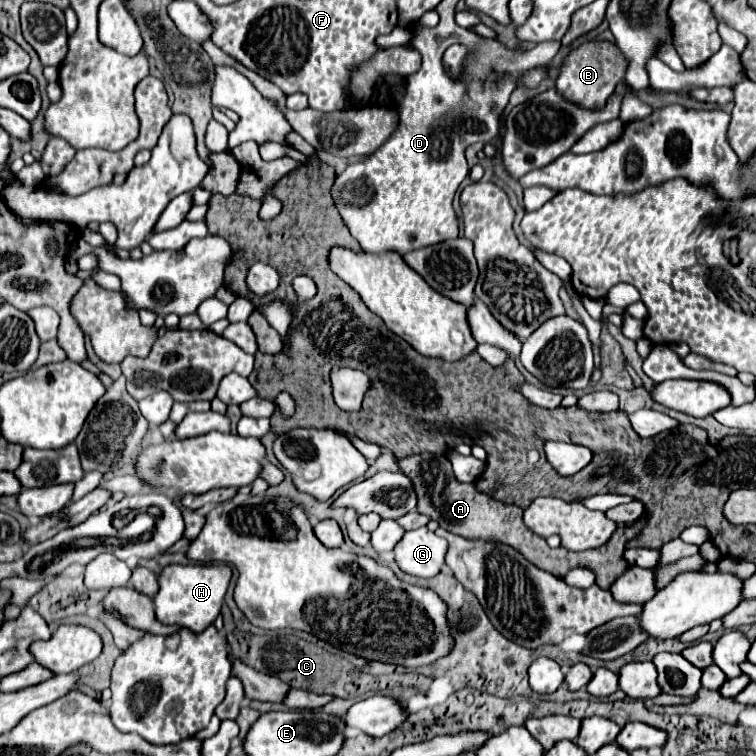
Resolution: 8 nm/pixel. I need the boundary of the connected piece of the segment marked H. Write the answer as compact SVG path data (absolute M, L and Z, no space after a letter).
M172 564L172 566L166 566L164 572L158 576L160 592L152 598L154 608L156 608L156 618L162 624L178 624L192 632L202 632L204 628L214 624L214 620L218 618L230 578L232 578L232 570L224 564L216 564L216 566Z

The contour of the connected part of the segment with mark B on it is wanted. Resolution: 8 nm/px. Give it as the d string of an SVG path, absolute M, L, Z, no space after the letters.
M586 42L564 58L556 88L560 94L564 94L564 98L576 104L584 104L586 108L604 108L608 96L614 92L616 84L624 78L626 68L628 62L616 44Z

